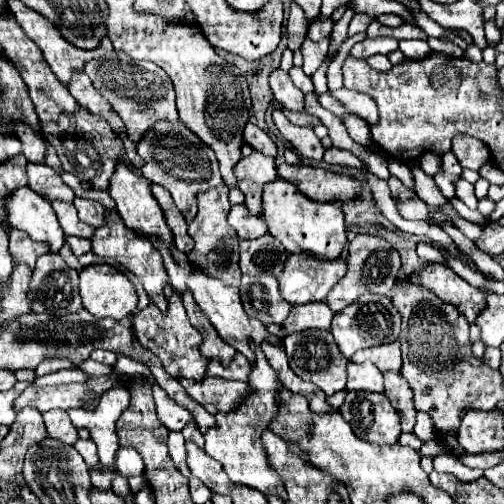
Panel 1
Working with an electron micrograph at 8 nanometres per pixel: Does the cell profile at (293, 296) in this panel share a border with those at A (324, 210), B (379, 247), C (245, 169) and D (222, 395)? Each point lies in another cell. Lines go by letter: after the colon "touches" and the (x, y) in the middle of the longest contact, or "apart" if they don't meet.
A: touches (316, 256)
B: touches (342, 278)
C: apart
D: apart

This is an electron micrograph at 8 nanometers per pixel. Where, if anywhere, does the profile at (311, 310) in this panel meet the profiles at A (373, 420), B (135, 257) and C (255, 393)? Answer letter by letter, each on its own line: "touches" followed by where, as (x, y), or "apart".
A: apart
B: apart
C: apart

